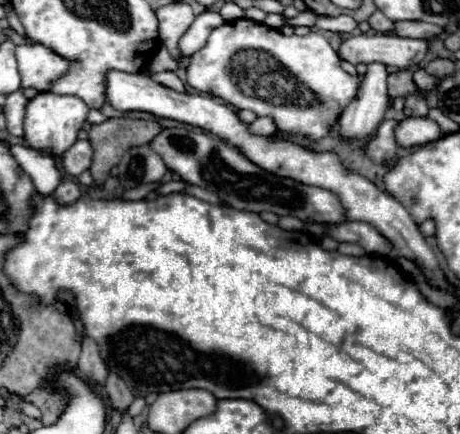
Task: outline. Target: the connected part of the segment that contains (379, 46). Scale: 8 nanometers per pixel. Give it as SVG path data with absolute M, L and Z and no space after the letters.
M379 33L379 35L357 35L341 43L339 57L357 63L383 63L395 69L417 67L429 51L429 39L403 39L399 35Z

